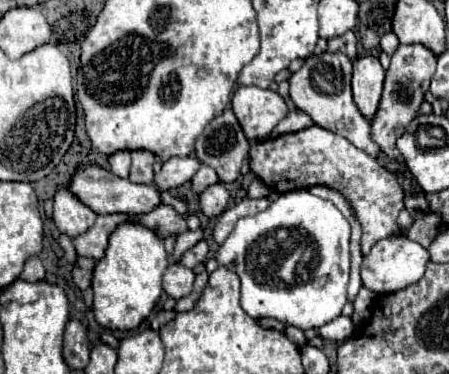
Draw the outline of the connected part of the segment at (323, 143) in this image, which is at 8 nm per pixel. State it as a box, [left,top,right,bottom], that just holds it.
[250,124,404,256]

